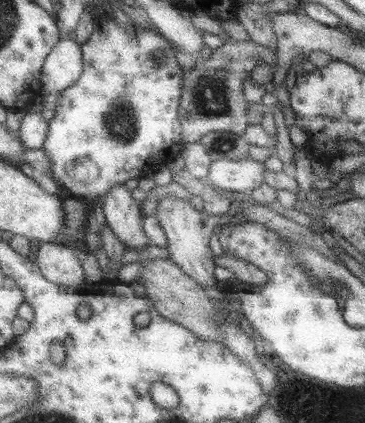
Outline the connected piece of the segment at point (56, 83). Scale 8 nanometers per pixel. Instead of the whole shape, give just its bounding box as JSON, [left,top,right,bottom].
[41,37,85,94]

